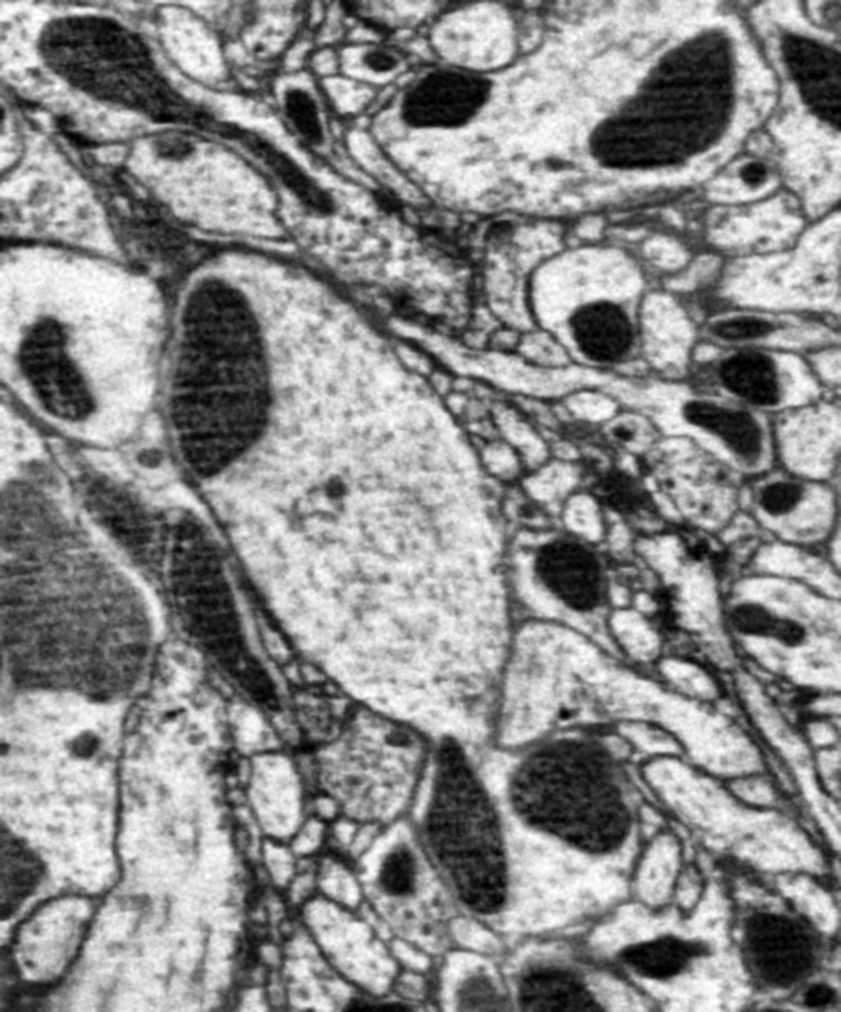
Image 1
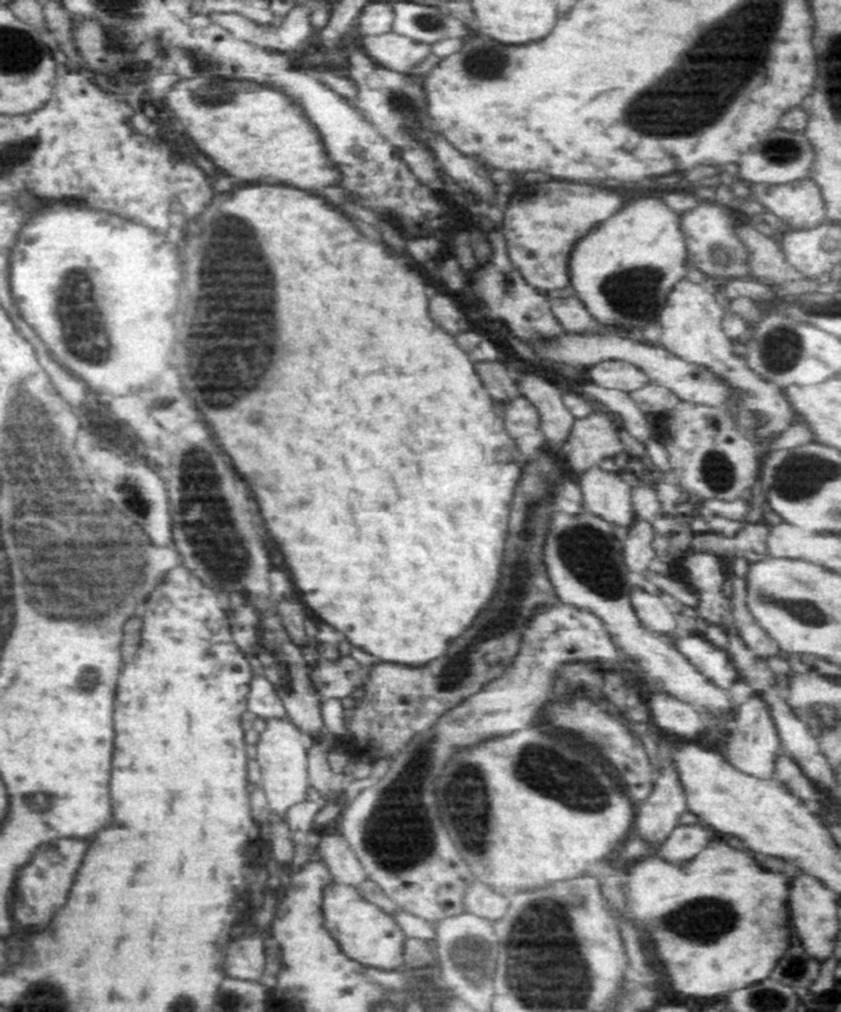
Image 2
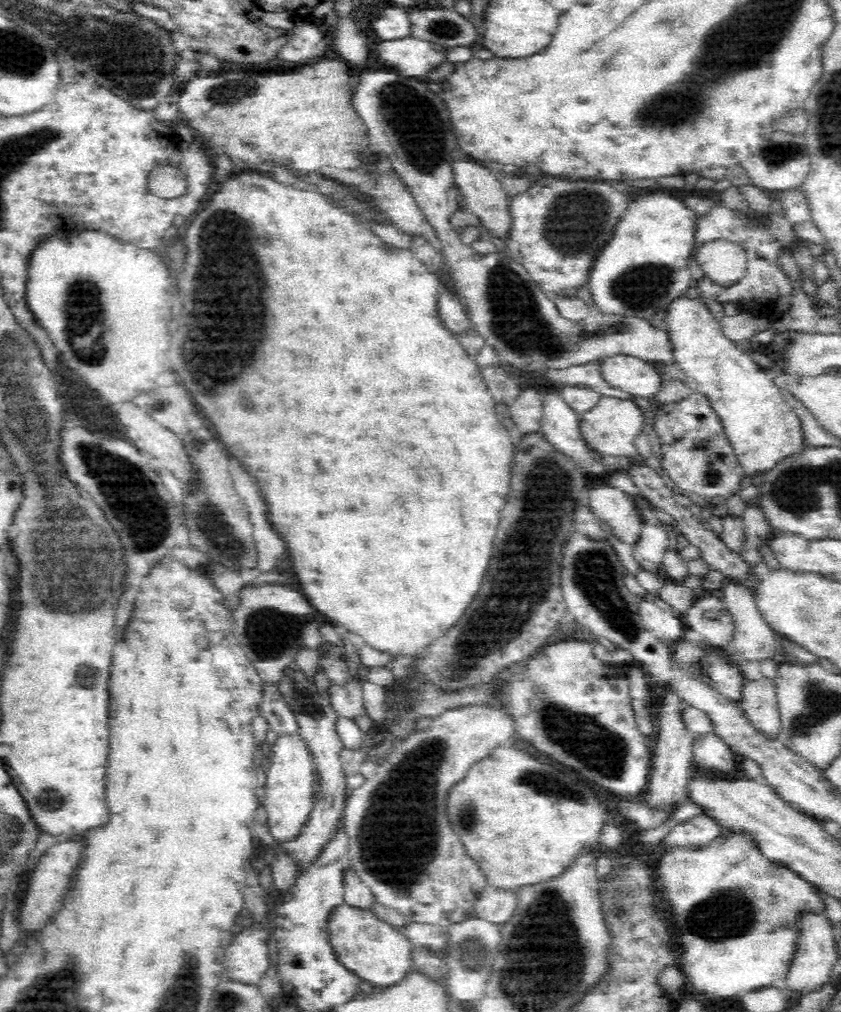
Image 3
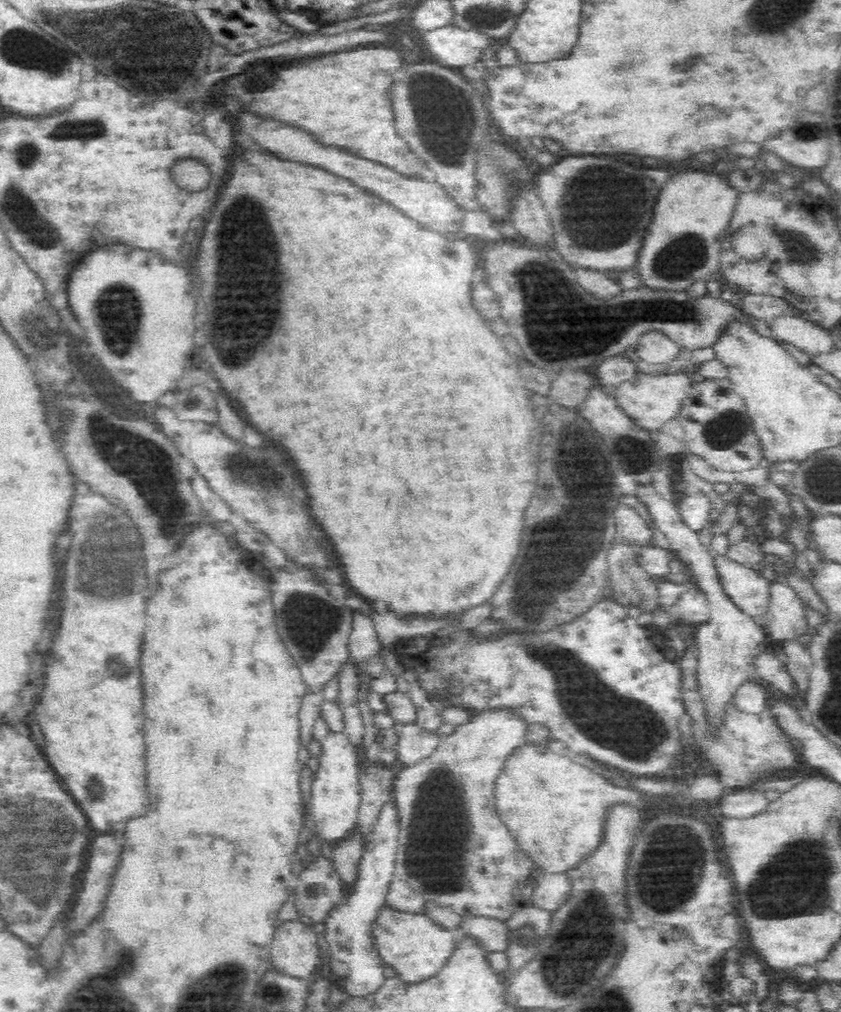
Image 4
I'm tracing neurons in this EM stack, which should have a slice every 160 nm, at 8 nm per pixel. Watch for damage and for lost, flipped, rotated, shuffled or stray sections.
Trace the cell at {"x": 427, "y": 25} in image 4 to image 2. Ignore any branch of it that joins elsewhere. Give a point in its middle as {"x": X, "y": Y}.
{"x": 378, "y": 20}

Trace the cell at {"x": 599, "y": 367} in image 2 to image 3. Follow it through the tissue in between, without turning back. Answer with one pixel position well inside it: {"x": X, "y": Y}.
{"x": 629, "y": 373}

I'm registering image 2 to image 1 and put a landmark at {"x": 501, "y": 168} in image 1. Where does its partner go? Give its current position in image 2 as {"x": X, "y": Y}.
{"x": 531, "y": 130}

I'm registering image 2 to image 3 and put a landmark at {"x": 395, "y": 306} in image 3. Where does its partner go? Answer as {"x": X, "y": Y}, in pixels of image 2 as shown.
{"x": 395, "y": 306}

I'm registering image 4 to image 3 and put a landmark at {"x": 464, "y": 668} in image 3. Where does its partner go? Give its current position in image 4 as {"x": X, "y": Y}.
{"x": 502, "y": 652}

